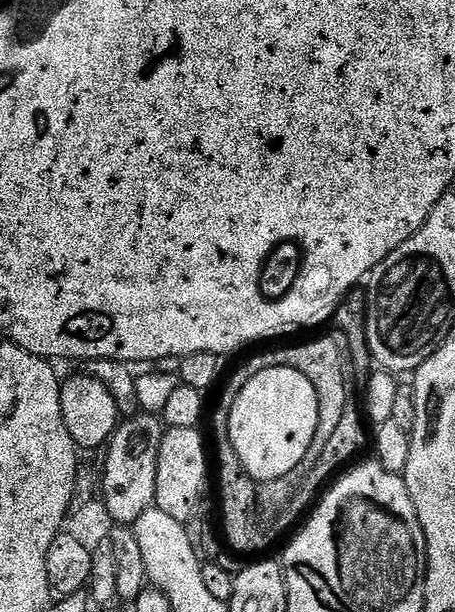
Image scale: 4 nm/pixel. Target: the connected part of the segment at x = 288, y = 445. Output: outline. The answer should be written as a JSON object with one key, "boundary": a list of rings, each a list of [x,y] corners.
{"boundary":[[[290,367],[263,369],[255,377],[240,384],[241,392],[229,403],[229,443],[235,449],[243,469],[255,481],[284,479],[294,474],[293,470],[304,461],[318,438],[319,397],[315,387],[303,373]]]}

